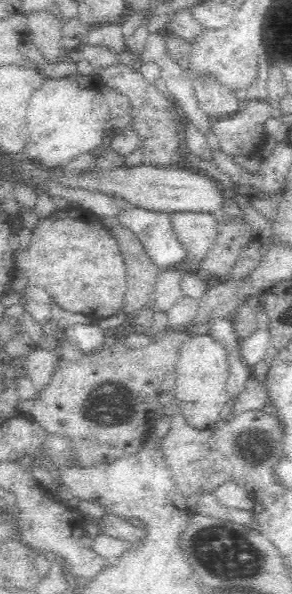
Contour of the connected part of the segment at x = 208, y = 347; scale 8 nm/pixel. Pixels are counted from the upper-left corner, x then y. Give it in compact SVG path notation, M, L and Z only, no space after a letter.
M206 335L194 336L181 347L180 359L172 373L170 389L175 386L175 400L187 424L195 430L211 428L219 420L219 412L227 404L227 365L223 347Z

